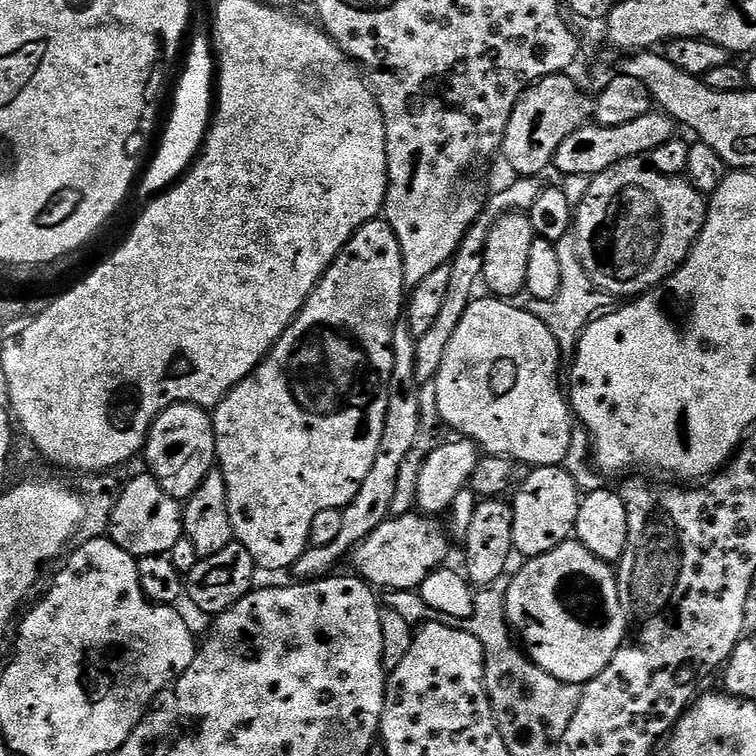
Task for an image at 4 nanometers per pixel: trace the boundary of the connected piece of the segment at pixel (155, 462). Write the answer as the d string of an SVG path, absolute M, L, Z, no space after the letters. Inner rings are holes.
M172 404L153 422L142 456L148 459L147 471L166 494L181 502L188 500L216 464L216 435L211 415L197 404Z

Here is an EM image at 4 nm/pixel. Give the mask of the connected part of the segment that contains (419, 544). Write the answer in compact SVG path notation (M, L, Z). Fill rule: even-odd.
M428 514L396 516L386 519L378 530L371 532L351 553L355 575L368 581L373 589L411 592L433 571L445 563L448 556L448 536L439 519Z

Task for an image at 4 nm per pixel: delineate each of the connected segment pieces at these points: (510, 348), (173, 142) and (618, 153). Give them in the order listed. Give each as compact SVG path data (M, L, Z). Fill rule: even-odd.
M487 298L488 300L473 299L468 305L466 314L462 314L462 322L458 322L458 330L454 330L449 345L446 346L445 357L442 358L442 366L438 370L434 381L437 384L437 404L440 411L440 419L445 425L458 431L464 438L479 446L485 453L494 456L507 456L513 462L528 464L538 468L554 468L560 466L566 458L566 452L570 449L570 438L574 418L570 413L570 405L566 399L565 389L562 387L562 372L560 376L560 361L562 355L558 342L554 335L534 314L528 311L527 307L515 308L515 303L504 298Z
M198 36L190 46L184 72L176 86L172 110L154 158L139 181L138 190L140 188L142 193L152 196L165 191L191 167L199 155L211 123L215 78L216 60L211 41L209 37L207 40L204 36Z
M653 110L642 114L642 118L634 118L634 122L626 122L623 126L602 126L589 122L584 127L574 130L570 138L562 142L556 151L554 168L561 172L561 177L582 175L587 178L602 174L602 170L610 170L623 160L635 156L644 158L654 151L662 142L670 142L677 135L678 125L665 112Z

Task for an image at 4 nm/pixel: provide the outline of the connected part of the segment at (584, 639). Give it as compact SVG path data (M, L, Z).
M573 538L546 554L531 557L521 566L520 573L510 580L507 581L508 588L504 592L508 627L528 643L527 656L542 670L546 670L546 674L567 684L583 686L598 678L598 674L602 674L602 670L610 666L614 654L624 645L630 632L630 617L620 605L613 565L594 558L594 554L586 550L586 546Z

